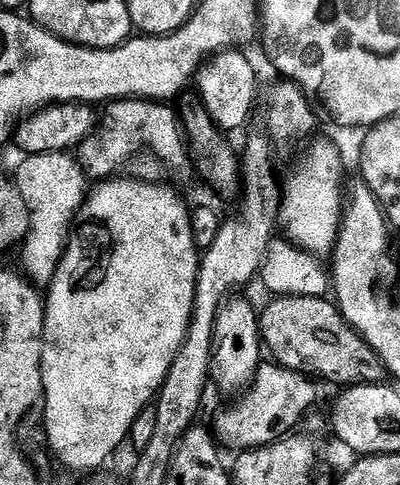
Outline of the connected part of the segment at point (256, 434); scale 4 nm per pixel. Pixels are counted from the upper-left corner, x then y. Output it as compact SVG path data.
M263 363L257 369L257 378L254 381L251 390L246 394L247 401L243 405L242 411L231 411L225 409L217 417L217 433L215 437L222 446L230 445L231 448L237 450L255 449L259 445L269 445L273 441L278 440L293 429L297 425L297 420L312 407L317 401L317 385L316 380L310 379L304 373L296 373L290 369L284 369L276 363Z

